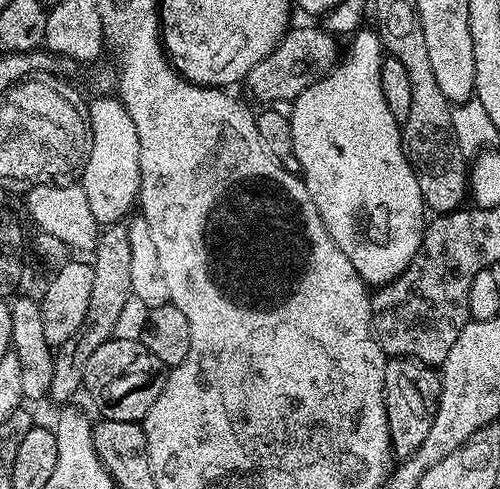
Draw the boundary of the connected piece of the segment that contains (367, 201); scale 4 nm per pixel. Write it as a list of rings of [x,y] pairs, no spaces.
[[[362,29],[352,36],[348,43],[349,56],[346,59],[344,56],[329,74],[318,79],[316,83],[312,83],[307,89],[303,89],[303,93],[299,93],[299,97],[293,100],[293,113],[289,116],[289,124],[293,138],[293,152],[301,166],[300,176],[305,180],[305,188],[311,193],[311,201],[315,205],[331,241],[335,241],[335,245],[339,249],[343,249],[343,257],[347,257],[347,261],[351,261],[351,265],[357,270],[359,278],[370,288],[376,289],[384,283],[390,283],[395,277],[399,277],[399,273],[403,273],[403,269],[407,269],[407,265],[411,265],[411,261],[423,241],[427,208],[421,196],[419,181],[415,181],[415,173],[411,173],[411,165],[405,156],[405,148],[401,146],[402,124],[397,123],[395,117],[391,117],[391,109],[387,109],[387,101],[383,101],[383,85],[379,85],[379,73],[383,58],[381,39],[377,36],[376,30]]]

